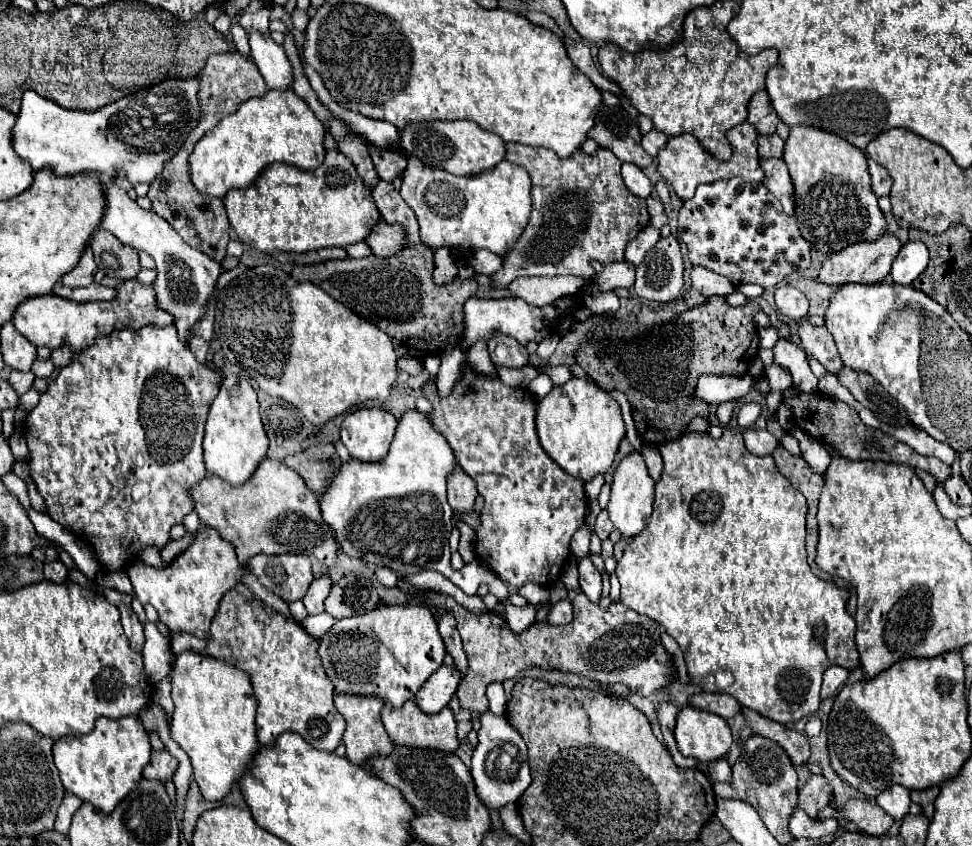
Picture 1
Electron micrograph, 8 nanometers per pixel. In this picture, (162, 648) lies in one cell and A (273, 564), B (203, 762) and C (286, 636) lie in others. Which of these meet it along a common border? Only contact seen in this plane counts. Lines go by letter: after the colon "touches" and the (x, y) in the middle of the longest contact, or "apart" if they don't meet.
A: apart
B: touches (171, 665)
C: touches (170, 647)

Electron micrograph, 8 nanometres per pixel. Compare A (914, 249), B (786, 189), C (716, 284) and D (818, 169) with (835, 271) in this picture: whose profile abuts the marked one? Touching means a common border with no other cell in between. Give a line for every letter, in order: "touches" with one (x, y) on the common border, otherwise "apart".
A: touches (895, 258)
B: apart
C: apart
D: touches (857, 242)

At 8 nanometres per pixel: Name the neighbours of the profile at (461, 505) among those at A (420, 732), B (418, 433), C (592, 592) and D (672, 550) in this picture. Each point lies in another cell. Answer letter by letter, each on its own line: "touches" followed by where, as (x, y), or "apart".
A: apart
B: touches (446, 489)
C: apart
D: apart

